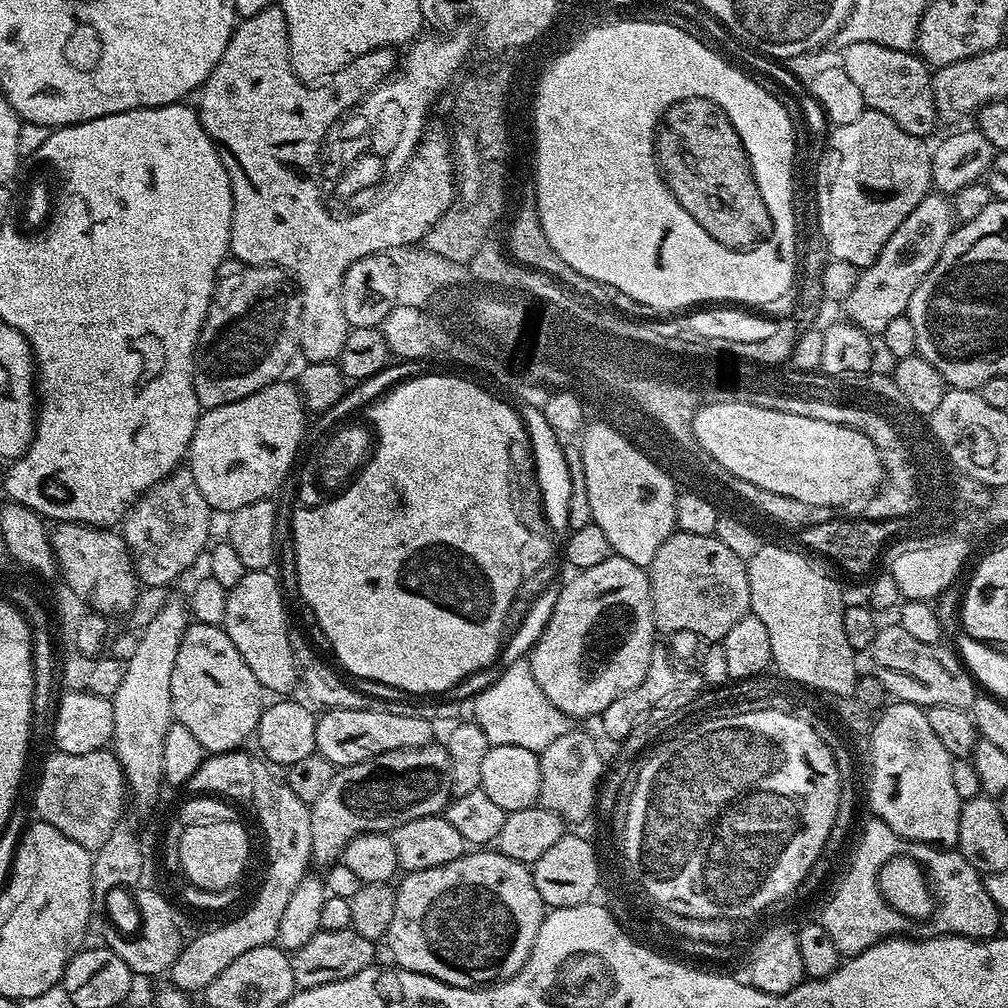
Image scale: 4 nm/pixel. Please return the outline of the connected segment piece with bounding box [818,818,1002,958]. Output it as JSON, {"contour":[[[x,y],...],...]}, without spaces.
{"contour":[[[869,819],[848,873],[832,892],[818,916],[841,957],[862,954],[880,940],[968,936],[991,940],[1001,931],[1002,913],[986,894],[984,876],[959,851],[902,838],[886,822]]]}

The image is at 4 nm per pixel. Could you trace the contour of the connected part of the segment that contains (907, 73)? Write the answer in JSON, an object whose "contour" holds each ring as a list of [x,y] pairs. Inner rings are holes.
{"contour":[[[854,42],[842,49],[842,55],[844,57],[838,60],[840,67],[846,70],[854,86],[858,86],[871,111],[886,114],[886,118],[902,126],[906,134],[928,138],[938,125],[938,117],[932,89],[933,73],[919,55],[890,50],[890,46],[878,46],[878,42]]]}

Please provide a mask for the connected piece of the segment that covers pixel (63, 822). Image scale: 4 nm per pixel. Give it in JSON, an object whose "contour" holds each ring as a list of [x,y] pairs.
{"contour":[[[99,748],[90,754],[66,754],[53,751],[53,756],[44,760],[44,769],[40,772],[40,781],[36,784],[36,816],[44,820],[54,830],[62,830],[66,838],[74,838],[78,846],[95,850],[100,848],[112,831],[120,825],[124,812],[124,796],[126,800],[126,785],[124,783],[124,767],[118,762],[116,753],[108,748]]]}

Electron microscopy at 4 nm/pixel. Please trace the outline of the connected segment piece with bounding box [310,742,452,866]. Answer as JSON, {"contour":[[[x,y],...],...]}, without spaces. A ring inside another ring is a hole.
{"contour":[[[443,743],[424,744],[421,748],[399,748],[372,756],[357,764],[343,765],[335,778],[326,786],[312,809],[312,859],[318,865],[331,866],[343,857],[344,847],[355,836],[367,832],[391,834],[398,826],[414,822],[414,818],[441,815],[452,796],[450,786],[450,754]]]}

